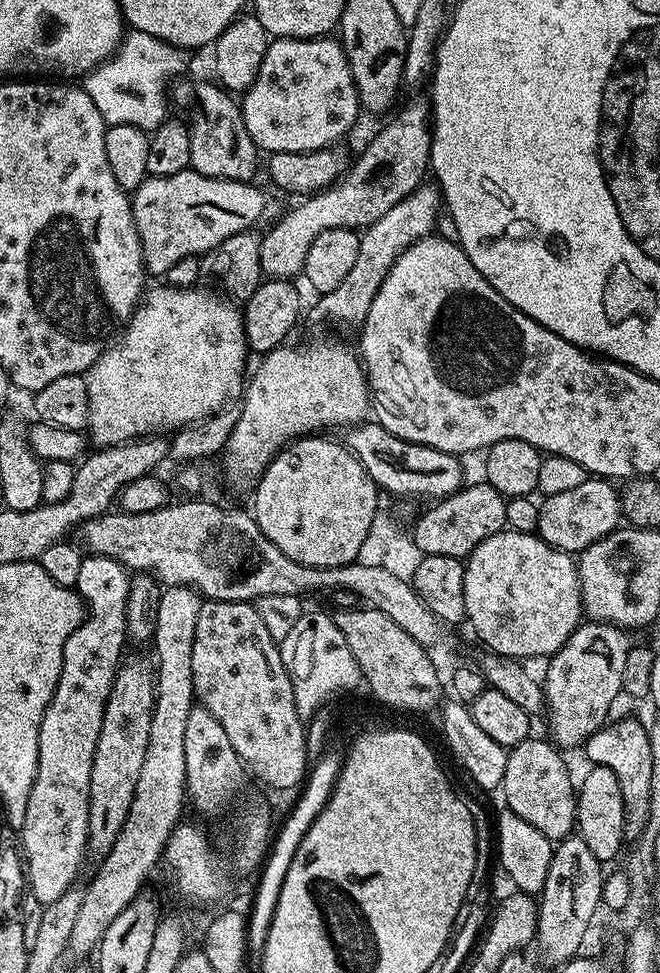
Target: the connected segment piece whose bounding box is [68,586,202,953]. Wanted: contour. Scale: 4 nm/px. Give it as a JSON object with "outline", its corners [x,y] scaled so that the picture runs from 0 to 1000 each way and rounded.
{"outline":[[[255,602],[241,609],[233,621],[233,640],[227,662],[236,665],[233,690],[236,692],[236,720],[227,738],[227,758],[221,767],[221,780],[215,783],[215,800],[209,800],[209,812],[203,812],[203,824],[197,824],[197,837],[167,874],[150,885],[152,893],[139,900],[139,905],[127,913],[124,931],[118,934],[118,943],[112,947],[112,956],[106,960],[105,975],[112,979],[133,978],[150,971],[155,960],[167,953],[167,948],[197,931],[197,927],[214,920],[218,908],[230,896],[230,891],[244,887],[248,871],[255,867],[258,857],[274,846],[282,830],[282,738],[297,719],[297,710],[291,700],[291,681],[294,680],[294,643],[300,643],[300,627],[306,614],[295,604]]]}

